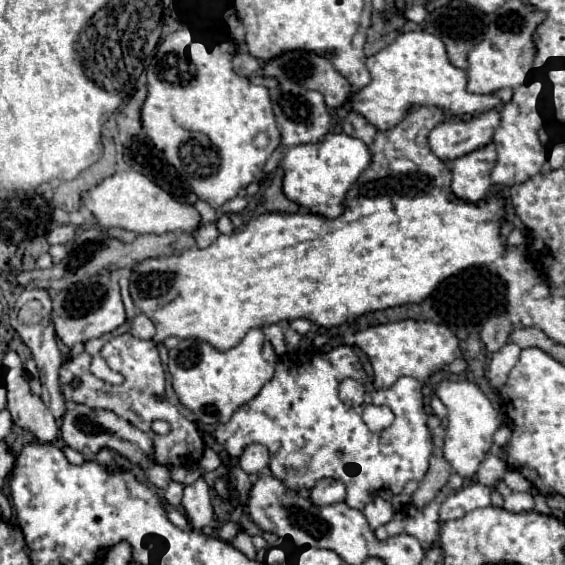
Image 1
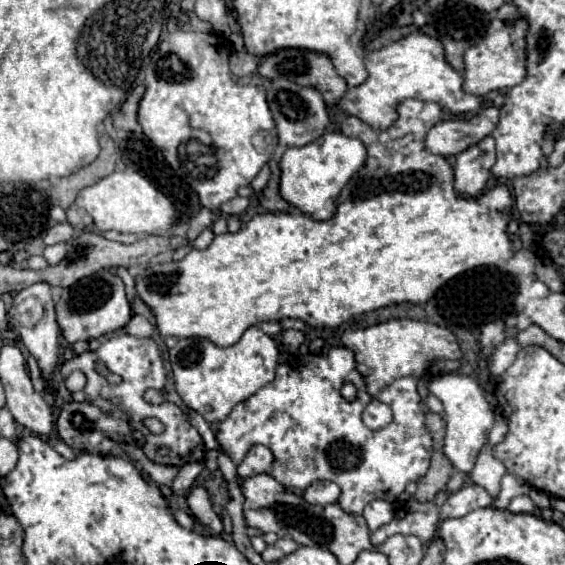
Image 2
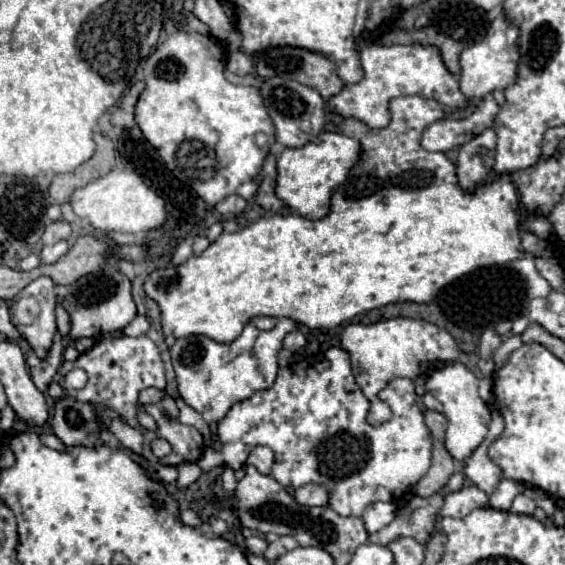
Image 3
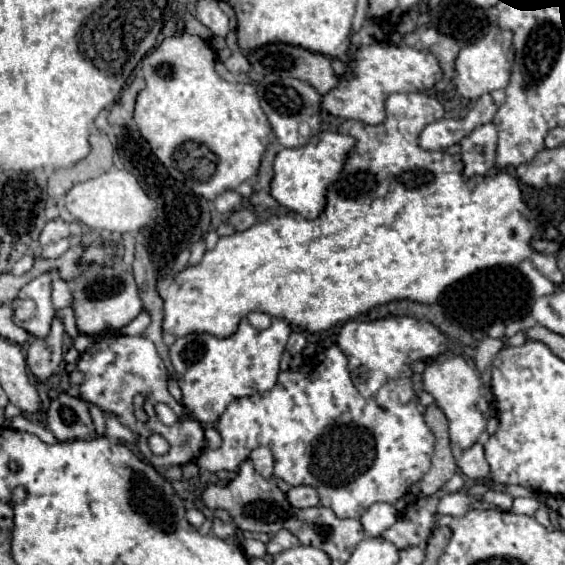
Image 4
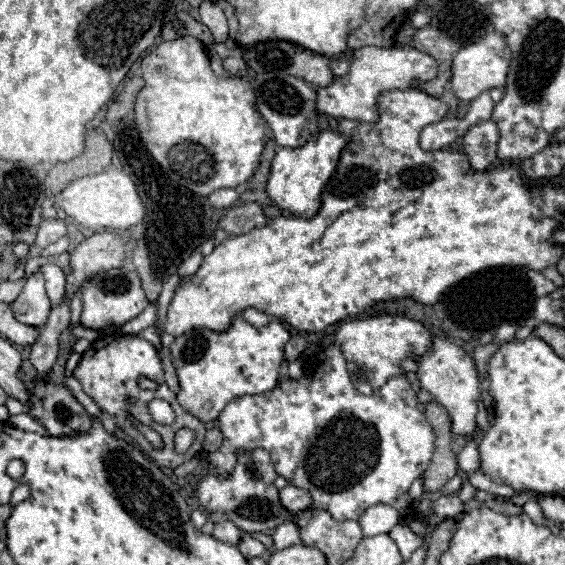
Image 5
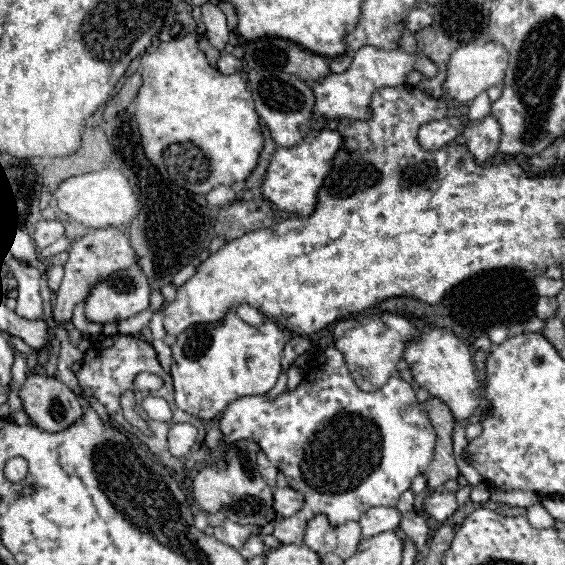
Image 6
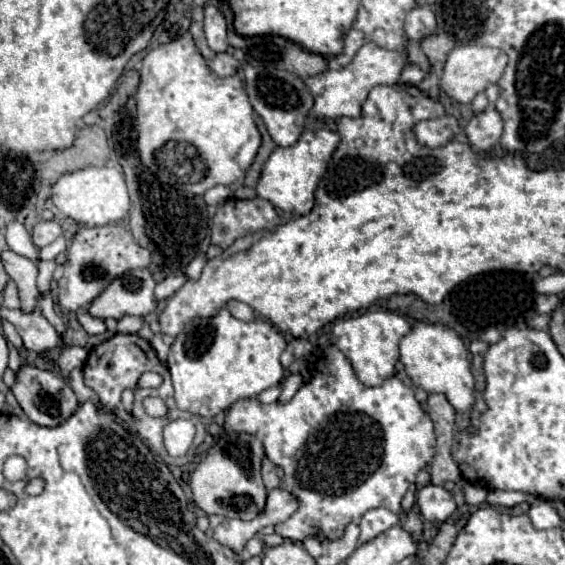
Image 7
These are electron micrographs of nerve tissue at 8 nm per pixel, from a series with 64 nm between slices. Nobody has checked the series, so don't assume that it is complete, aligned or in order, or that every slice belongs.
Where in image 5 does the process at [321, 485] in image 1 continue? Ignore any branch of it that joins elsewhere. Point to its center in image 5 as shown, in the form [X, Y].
[296, 500]

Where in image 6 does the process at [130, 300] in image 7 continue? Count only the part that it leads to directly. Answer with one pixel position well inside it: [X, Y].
[126, 294]

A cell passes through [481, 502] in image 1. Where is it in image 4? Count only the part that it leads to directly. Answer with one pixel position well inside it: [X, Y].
[457, 505]

